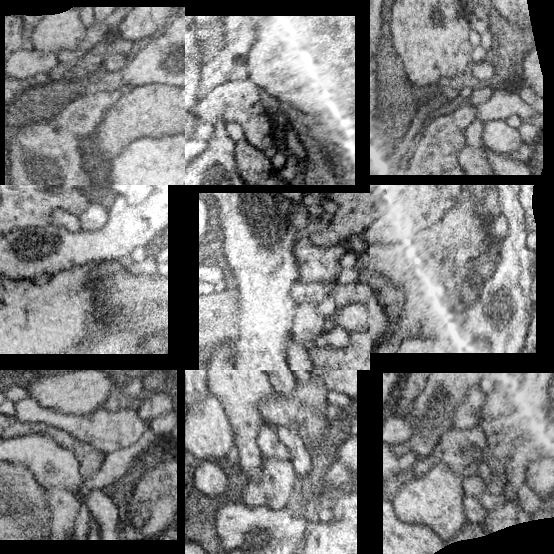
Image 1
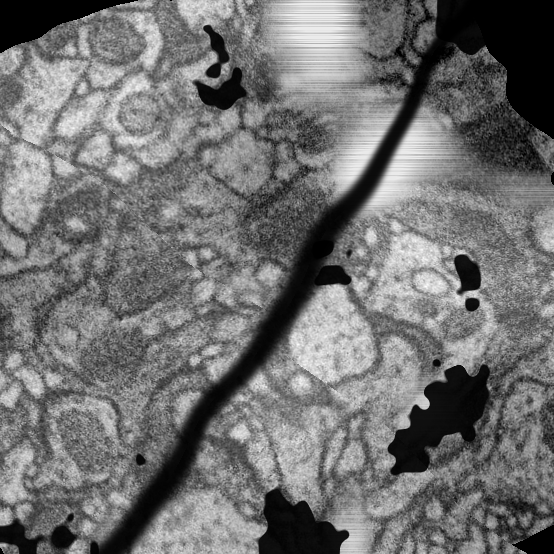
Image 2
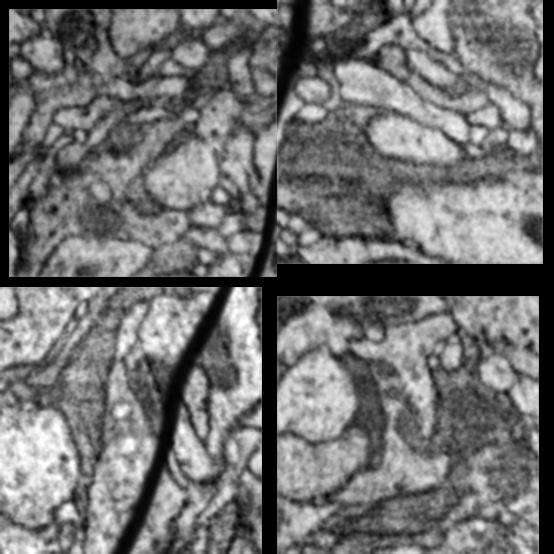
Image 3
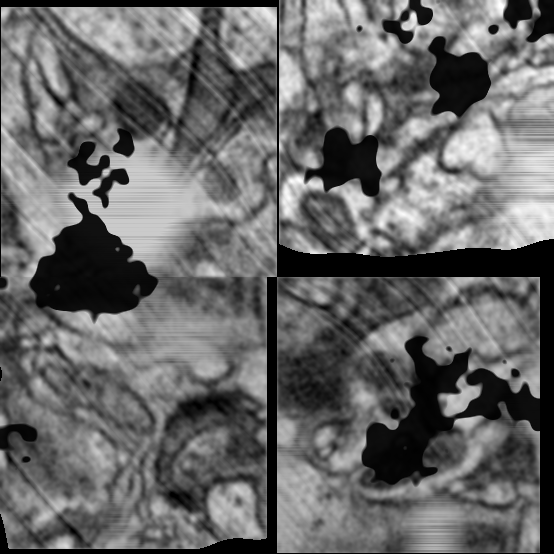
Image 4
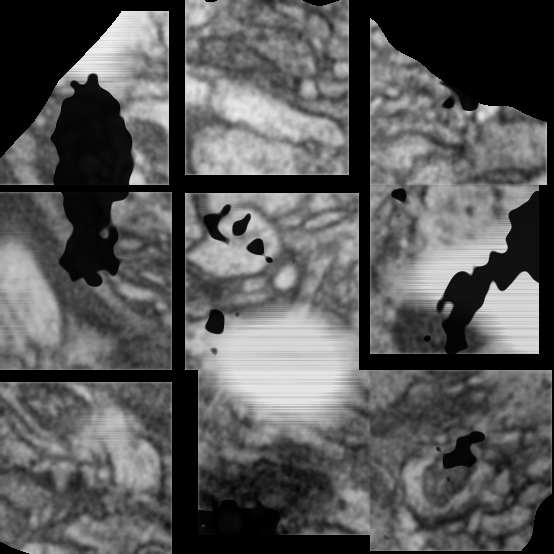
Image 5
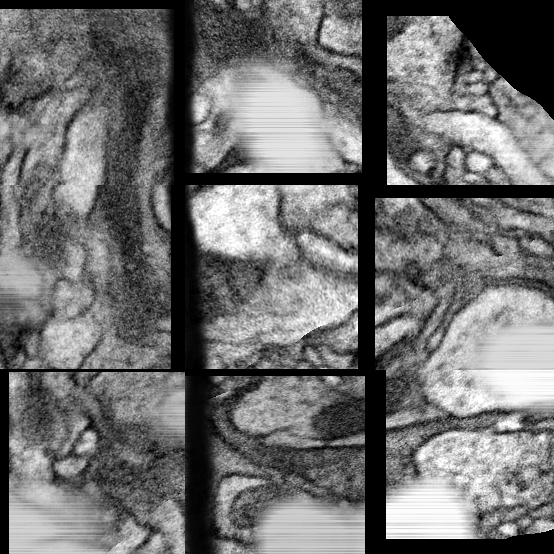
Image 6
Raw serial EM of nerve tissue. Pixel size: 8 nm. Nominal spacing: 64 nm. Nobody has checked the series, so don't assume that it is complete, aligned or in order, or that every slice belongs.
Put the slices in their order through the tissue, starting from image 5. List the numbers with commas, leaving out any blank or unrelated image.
5, 2, 6, 4, 3, 1

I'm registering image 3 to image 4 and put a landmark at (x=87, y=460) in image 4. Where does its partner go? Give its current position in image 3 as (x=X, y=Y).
(x=457, y=29)

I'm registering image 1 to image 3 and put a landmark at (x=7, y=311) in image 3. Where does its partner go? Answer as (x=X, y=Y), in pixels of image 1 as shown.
(x=465, y=157)

